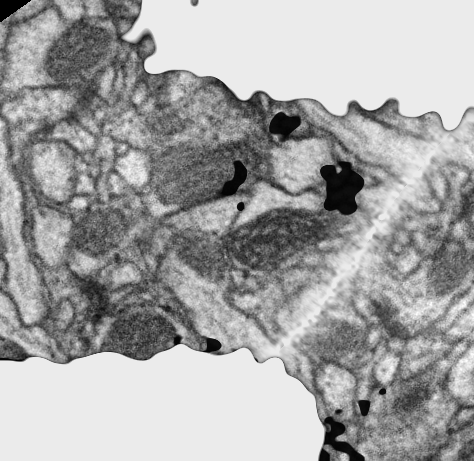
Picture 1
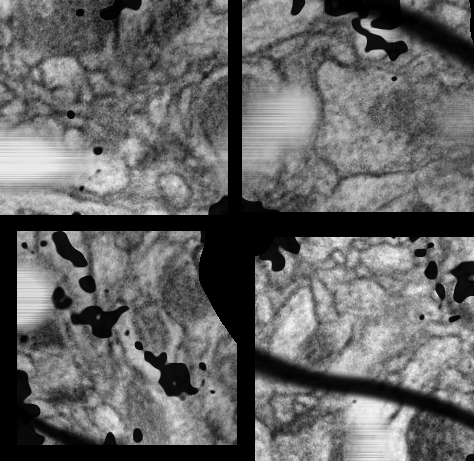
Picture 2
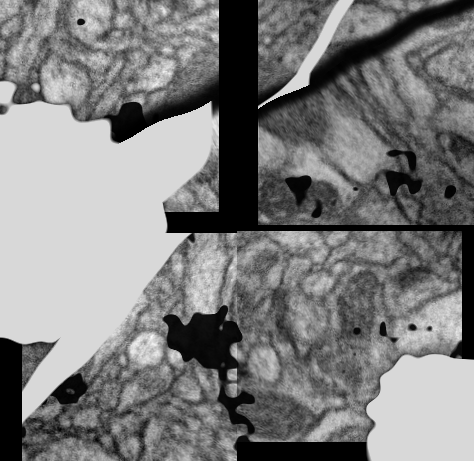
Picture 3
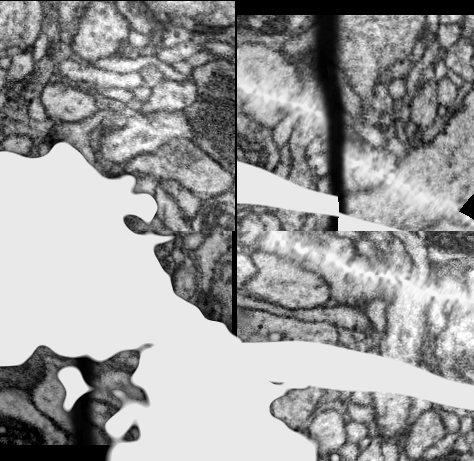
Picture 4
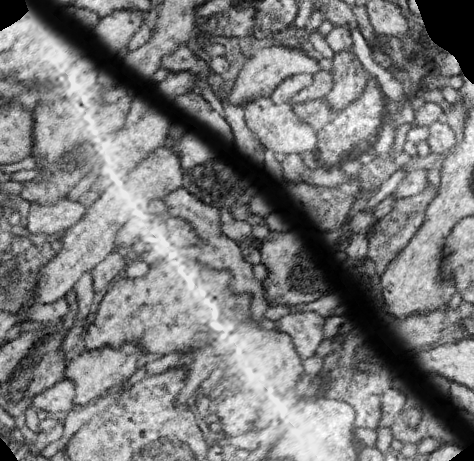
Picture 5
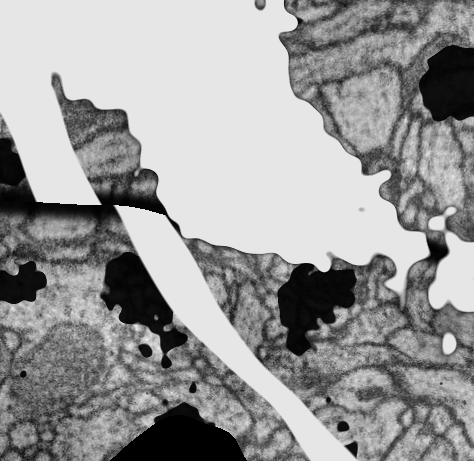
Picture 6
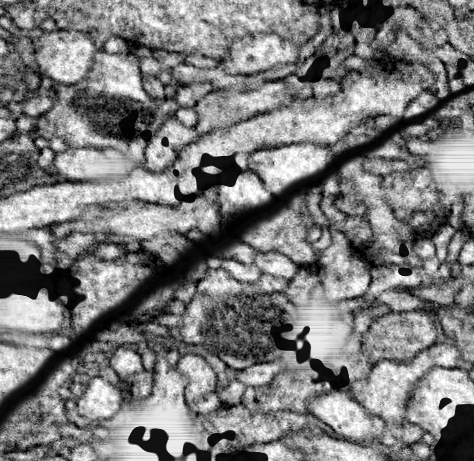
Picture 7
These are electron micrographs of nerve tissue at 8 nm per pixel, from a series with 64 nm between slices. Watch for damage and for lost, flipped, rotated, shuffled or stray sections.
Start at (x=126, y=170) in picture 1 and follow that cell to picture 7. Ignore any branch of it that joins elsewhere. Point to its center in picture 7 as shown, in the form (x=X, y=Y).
(x=162, y=151)

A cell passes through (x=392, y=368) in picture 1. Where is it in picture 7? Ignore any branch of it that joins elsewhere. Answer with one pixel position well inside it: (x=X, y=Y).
(x=258, y=375)

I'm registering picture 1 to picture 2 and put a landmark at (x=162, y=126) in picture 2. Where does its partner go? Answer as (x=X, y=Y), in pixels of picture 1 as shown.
(x=111, y=285)

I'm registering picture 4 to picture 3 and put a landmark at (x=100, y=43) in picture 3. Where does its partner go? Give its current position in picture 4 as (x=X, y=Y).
(x=113, y=64)

